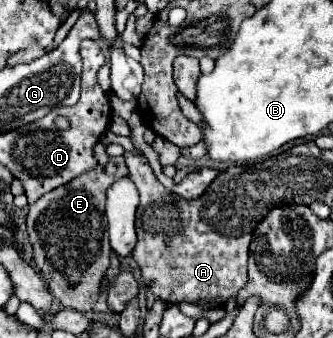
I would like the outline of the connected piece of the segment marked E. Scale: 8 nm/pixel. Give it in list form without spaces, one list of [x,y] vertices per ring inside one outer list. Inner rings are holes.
[[[111,156],[107,164],[97,164],[93,170],[87,170],[79,178],[43,194],[29,206],[27,236],[33,246],[37,270],[65,308],[91,312],[99,300],[105,282],[103,278],[111,264],[105,198],[107,188],[123,176],[129,176],[123,156]]]

